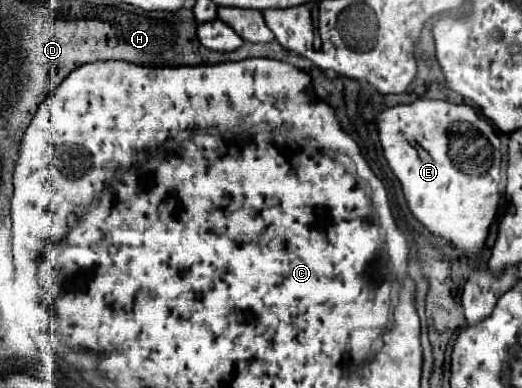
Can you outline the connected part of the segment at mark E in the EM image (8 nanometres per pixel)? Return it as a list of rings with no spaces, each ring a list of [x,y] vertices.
[[[419,99],[411,105],[397,105],[379,115],[379,137],[383,145],[385,159],[391,171],[401,181],[405,199],[409,203],[411,213],[433,233],[449,239],[455,247],[463,249],[467,255],[475,255],[489,233],[489,227],[495,219],[499,205],[499,171],[501,171],[501,141],[495,127],[471,107],[471,105],[455,105],[449,101],[433,101]]]

